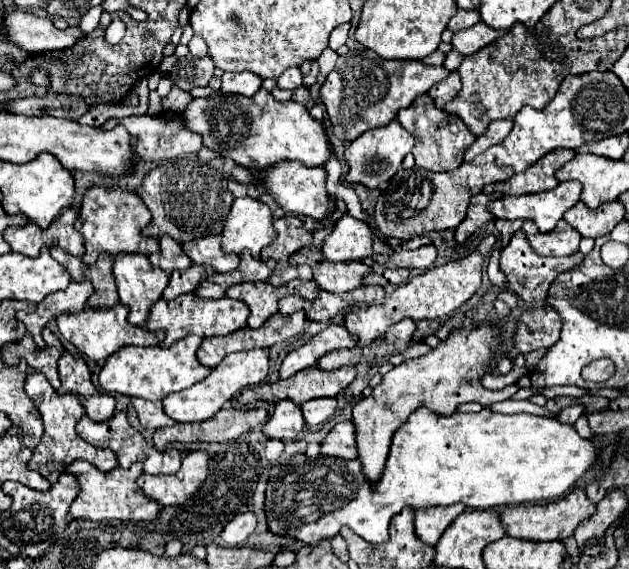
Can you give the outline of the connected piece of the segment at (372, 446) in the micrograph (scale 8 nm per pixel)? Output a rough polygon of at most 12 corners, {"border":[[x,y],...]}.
{"border":[[492,321],[454,329],[354,405],[358,457],[376,483],[418,407],[488,407],[482,375],[508,355]]}

